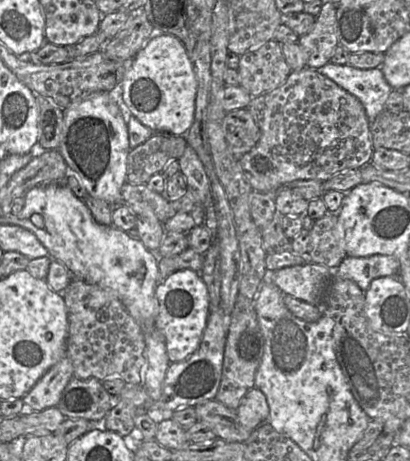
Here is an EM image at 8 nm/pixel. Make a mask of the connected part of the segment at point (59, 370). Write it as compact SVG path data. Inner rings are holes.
M64 356L44 373L22 398L20 415L57 407L62 392L72 378L72 363L67 356Z

